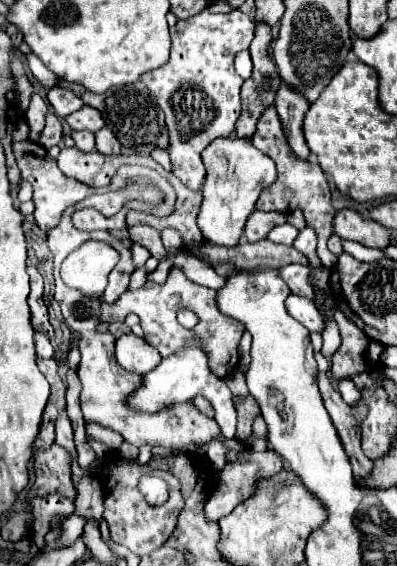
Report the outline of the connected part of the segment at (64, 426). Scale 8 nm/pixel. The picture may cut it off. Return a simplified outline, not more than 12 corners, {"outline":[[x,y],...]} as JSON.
{"outline":[[66,409],[56,421],[56,443],[76,457],[74,431]]}

